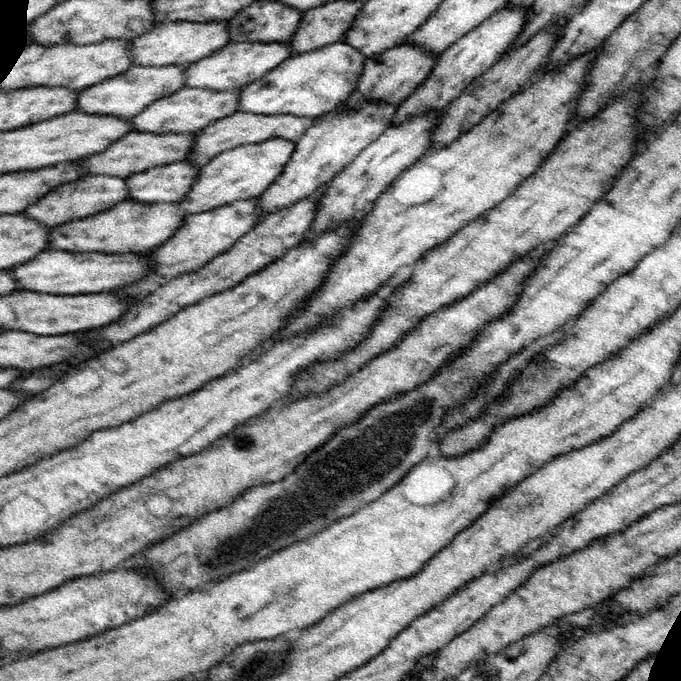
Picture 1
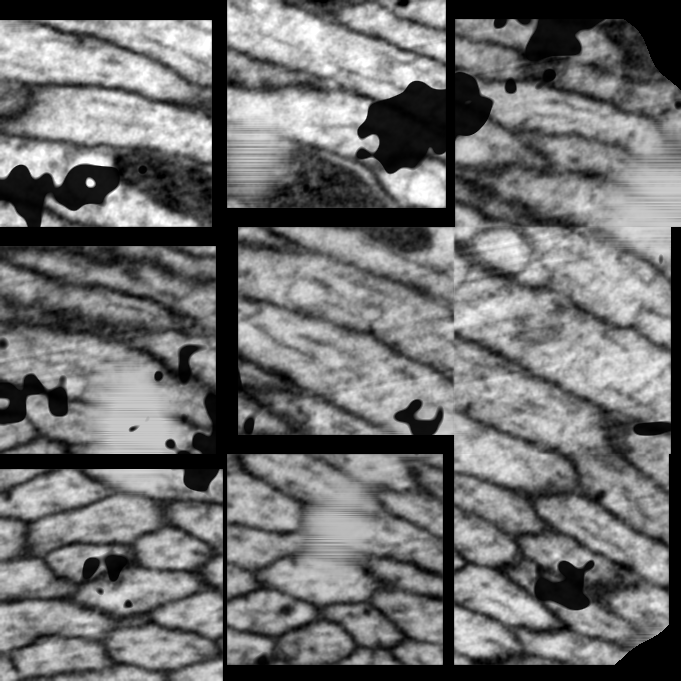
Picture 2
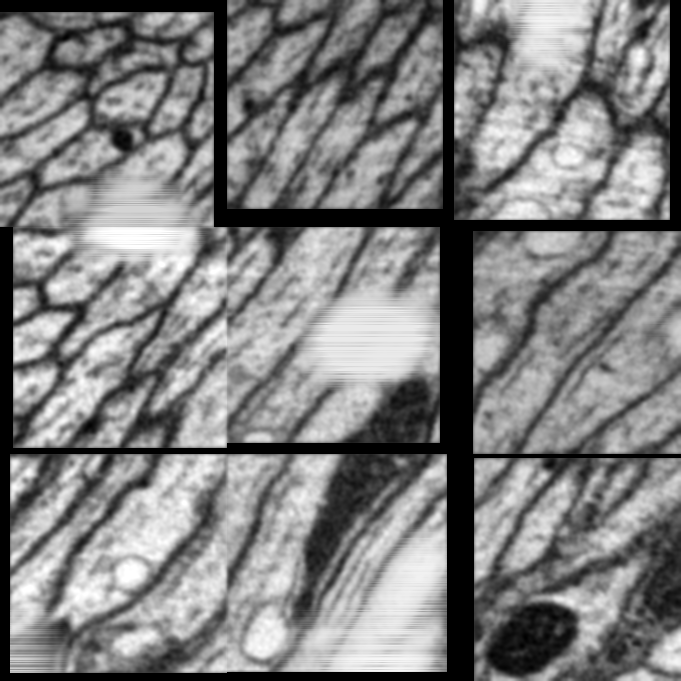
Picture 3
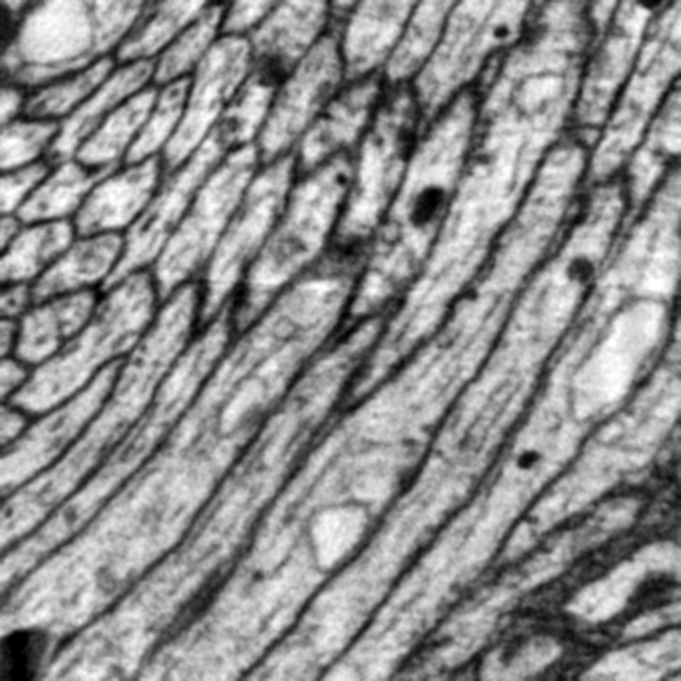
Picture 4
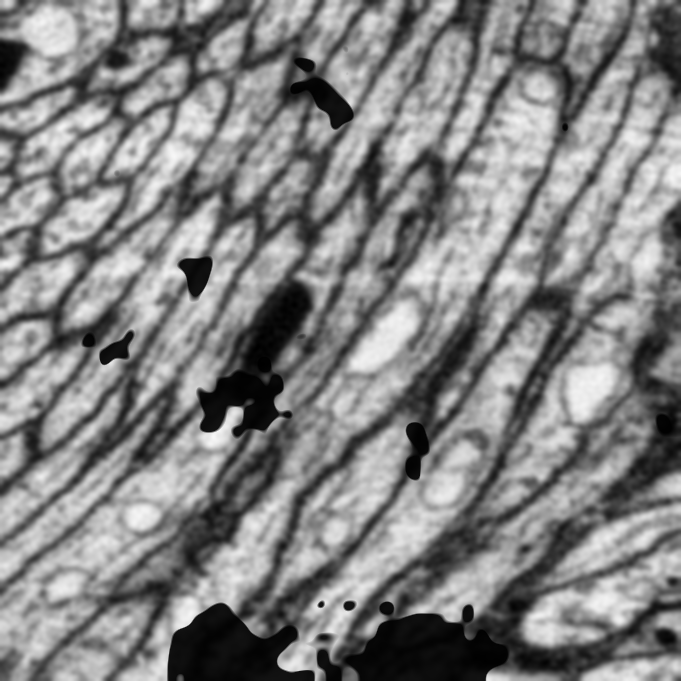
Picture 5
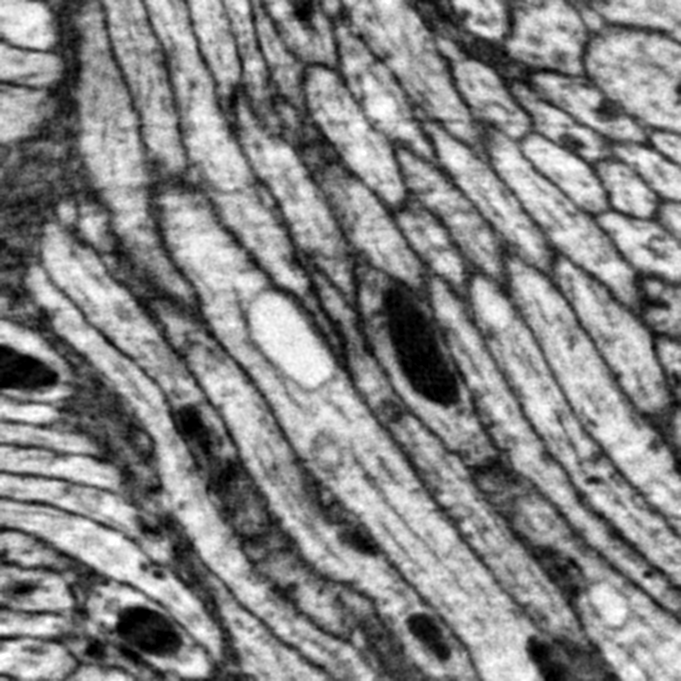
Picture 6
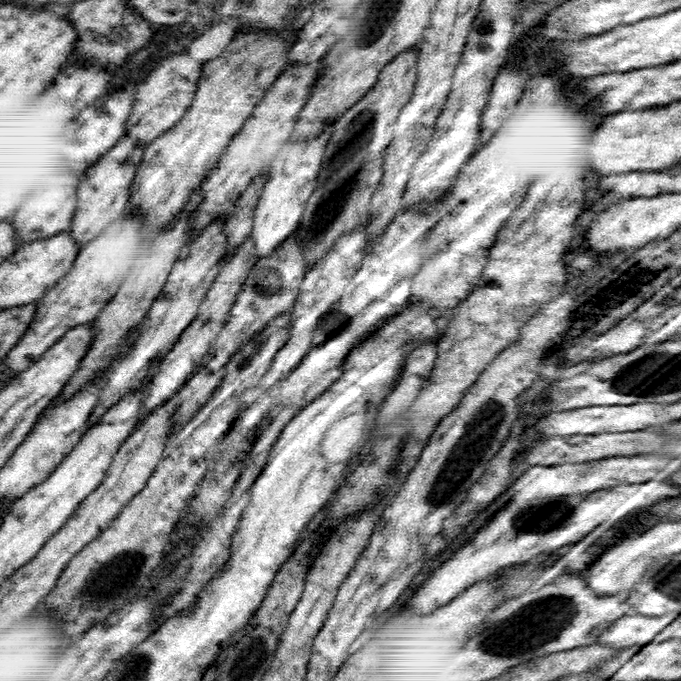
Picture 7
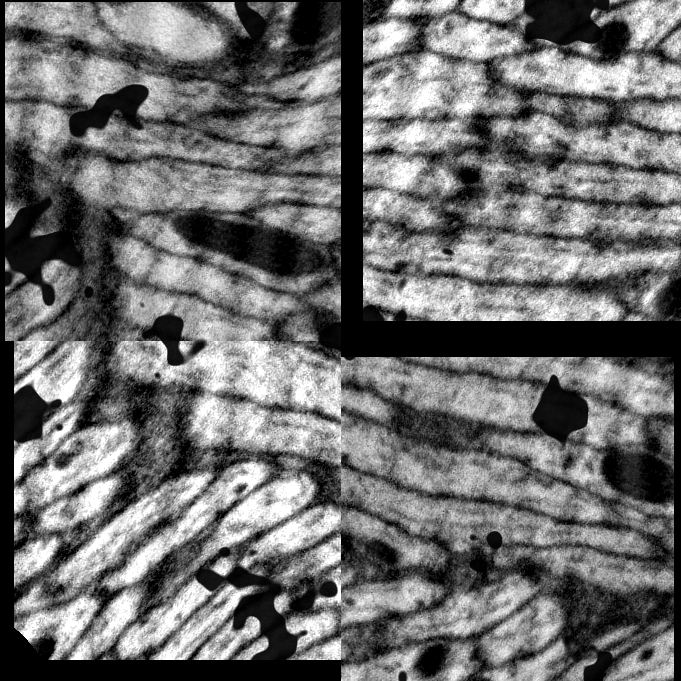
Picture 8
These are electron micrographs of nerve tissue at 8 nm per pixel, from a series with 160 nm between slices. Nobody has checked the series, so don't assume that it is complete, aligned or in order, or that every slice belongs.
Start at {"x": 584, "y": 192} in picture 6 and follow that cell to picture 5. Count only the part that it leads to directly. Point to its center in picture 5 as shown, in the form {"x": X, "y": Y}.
{"x": 142, "y": 140}

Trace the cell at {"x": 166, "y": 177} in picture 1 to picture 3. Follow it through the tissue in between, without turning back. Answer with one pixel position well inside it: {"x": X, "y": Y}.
{"x": 76, "y": 280}

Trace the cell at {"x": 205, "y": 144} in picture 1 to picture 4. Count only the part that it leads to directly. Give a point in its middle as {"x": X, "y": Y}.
{"x": 85, "y": 263}

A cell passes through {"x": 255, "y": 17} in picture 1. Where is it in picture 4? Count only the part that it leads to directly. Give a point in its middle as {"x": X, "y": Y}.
{"x": 120, "y": 127}

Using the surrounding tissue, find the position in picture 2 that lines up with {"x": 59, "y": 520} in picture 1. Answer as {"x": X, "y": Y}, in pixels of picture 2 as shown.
{"x": 11, "y": 259}

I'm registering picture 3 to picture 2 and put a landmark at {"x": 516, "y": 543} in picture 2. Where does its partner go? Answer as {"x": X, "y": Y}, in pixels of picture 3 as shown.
{"x": 383, "y": 27}

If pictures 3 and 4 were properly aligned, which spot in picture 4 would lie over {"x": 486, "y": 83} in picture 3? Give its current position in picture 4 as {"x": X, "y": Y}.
{"x": 477, "y": 94}

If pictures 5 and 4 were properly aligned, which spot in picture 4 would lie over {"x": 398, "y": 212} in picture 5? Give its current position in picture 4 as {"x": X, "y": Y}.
{"x": 399, "y": 238}

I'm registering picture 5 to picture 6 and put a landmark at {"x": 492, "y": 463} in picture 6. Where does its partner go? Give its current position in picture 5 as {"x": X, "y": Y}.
{"x": 190, "y": 456}

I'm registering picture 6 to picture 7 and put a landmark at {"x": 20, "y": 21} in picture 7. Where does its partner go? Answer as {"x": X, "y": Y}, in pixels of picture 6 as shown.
{"x": 659, "y": 68}

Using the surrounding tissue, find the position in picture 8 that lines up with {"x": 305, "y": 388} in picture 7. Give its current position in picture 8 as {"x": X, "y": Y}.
{"x": 379, "y": 370}

